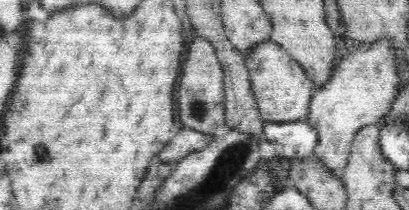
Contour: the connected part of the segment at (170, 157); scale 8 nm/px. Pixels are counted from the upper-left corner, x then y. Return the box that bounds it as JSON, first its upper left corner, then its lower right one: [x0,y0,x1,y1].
[157,127,212,164]

